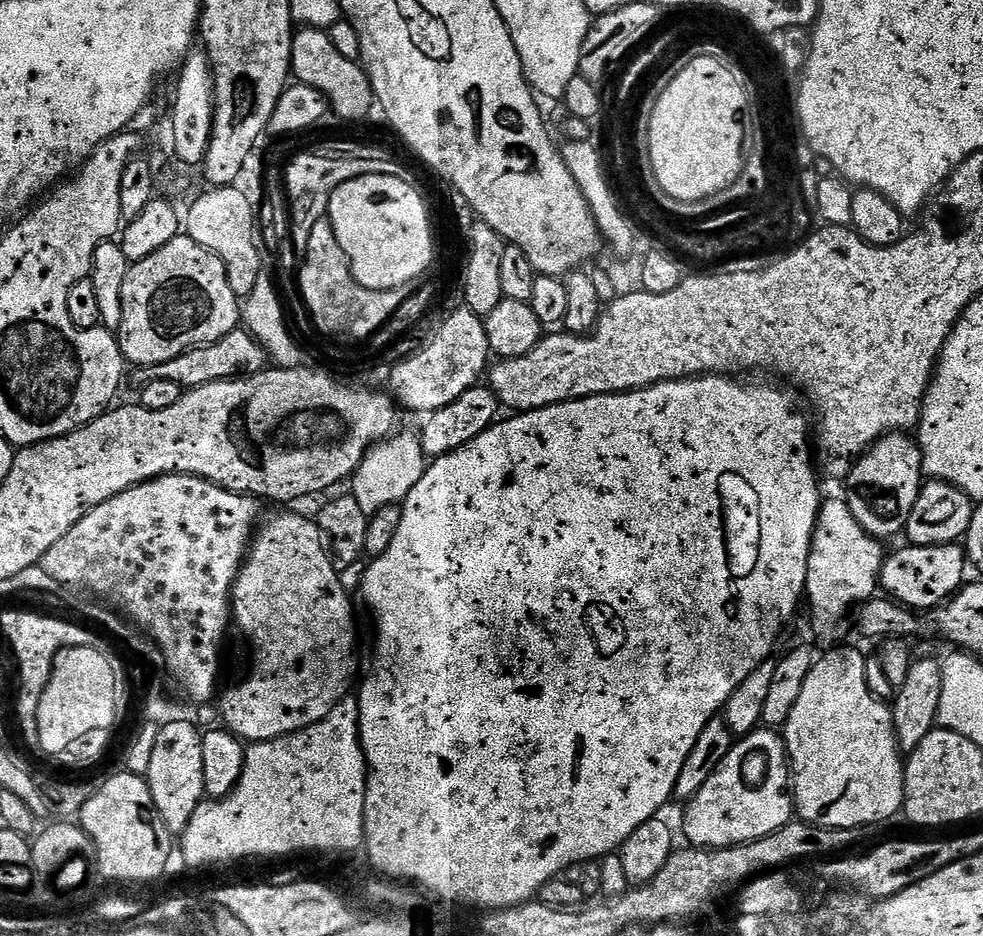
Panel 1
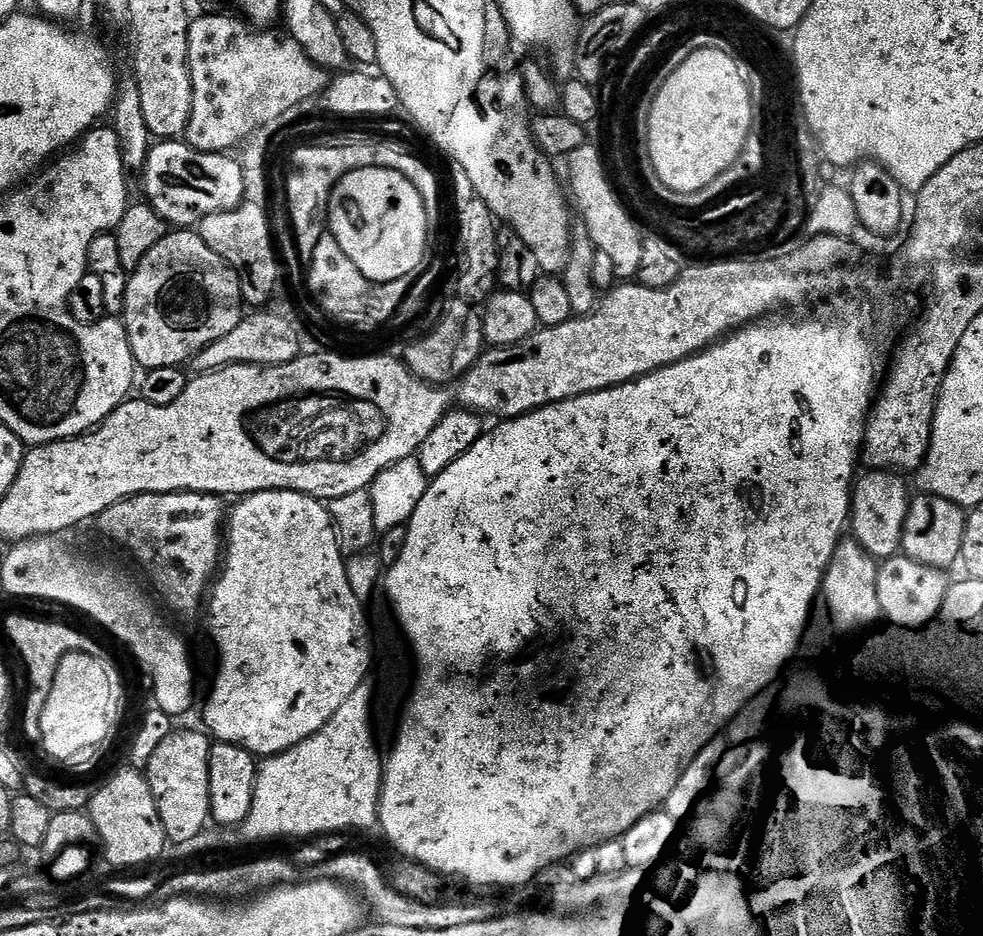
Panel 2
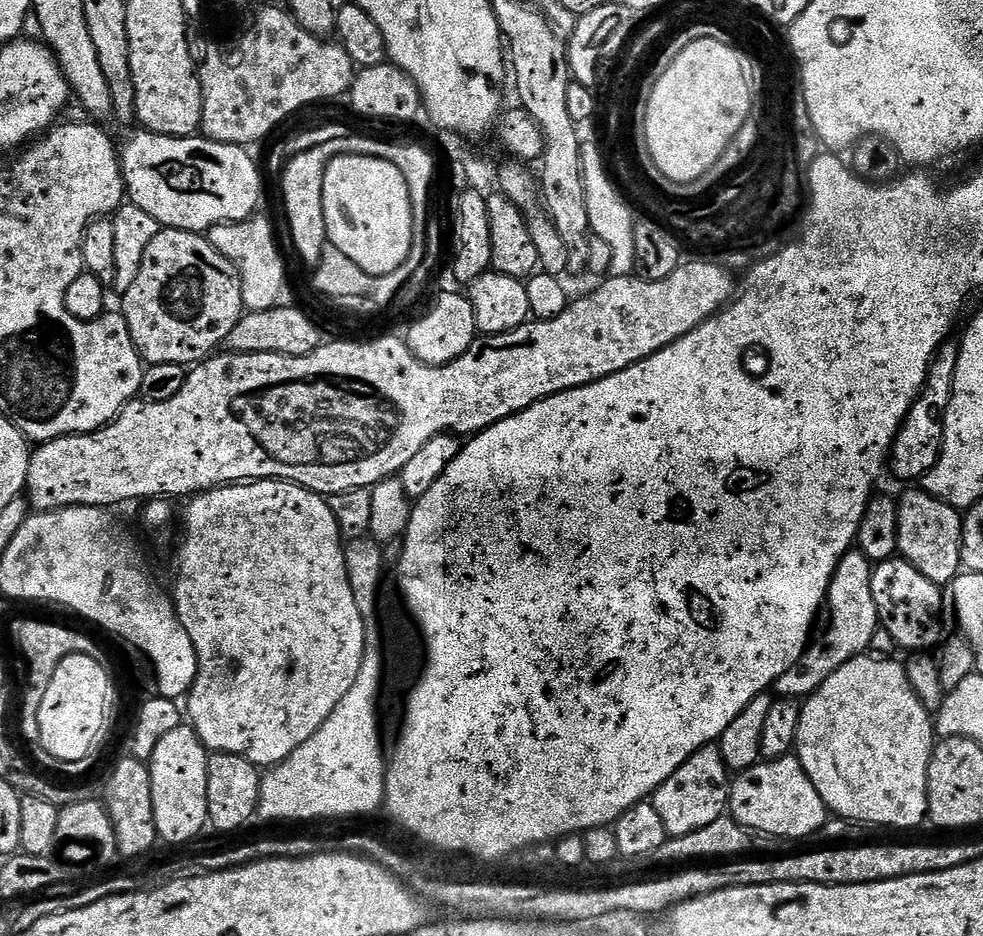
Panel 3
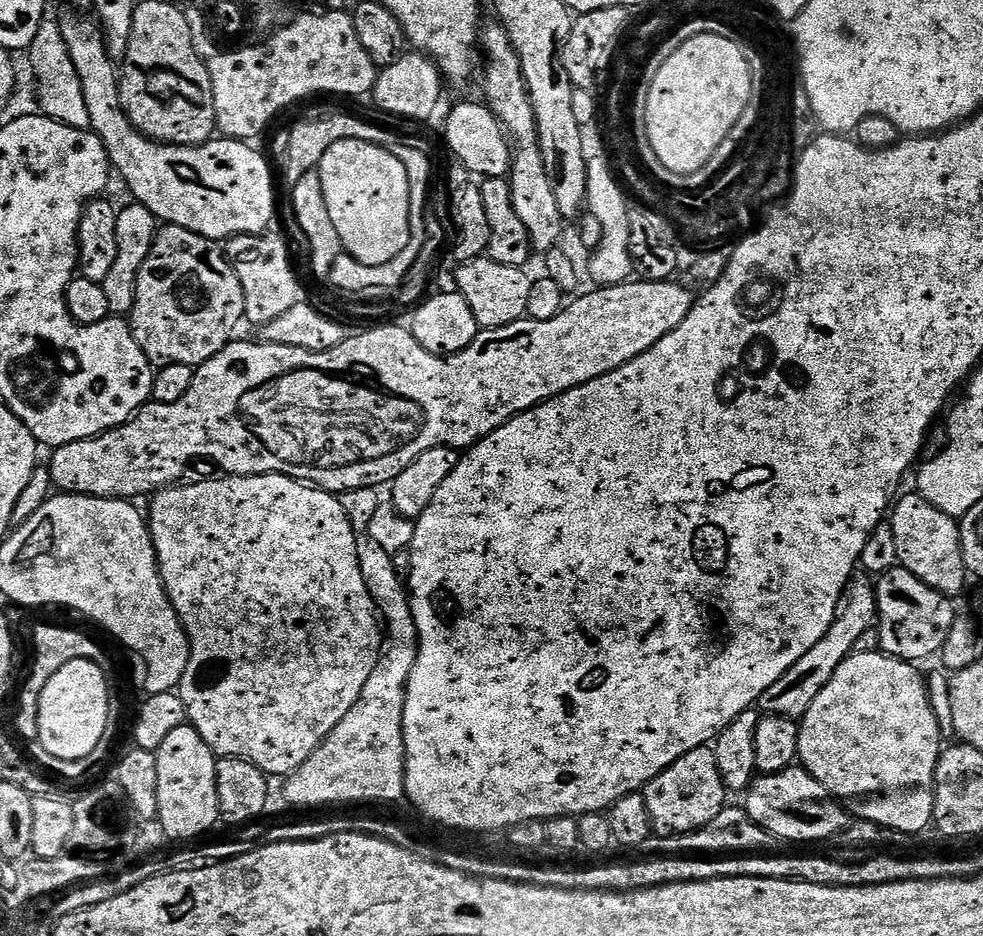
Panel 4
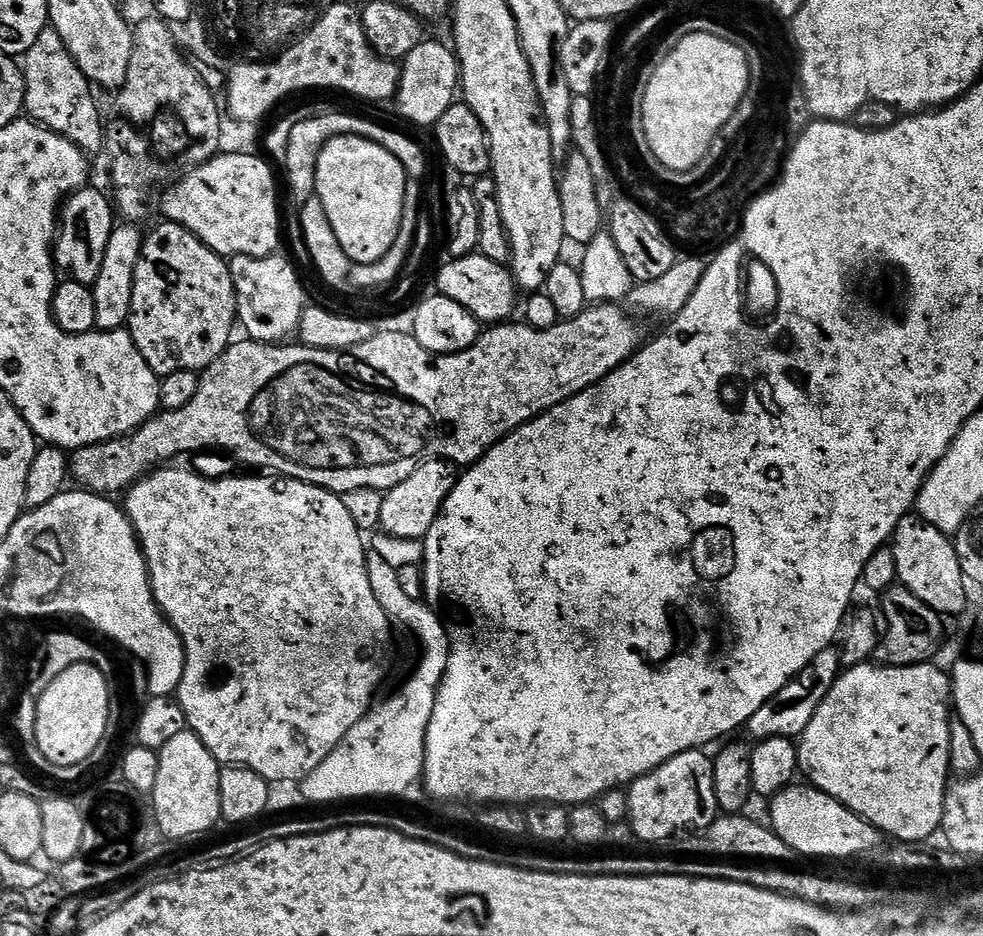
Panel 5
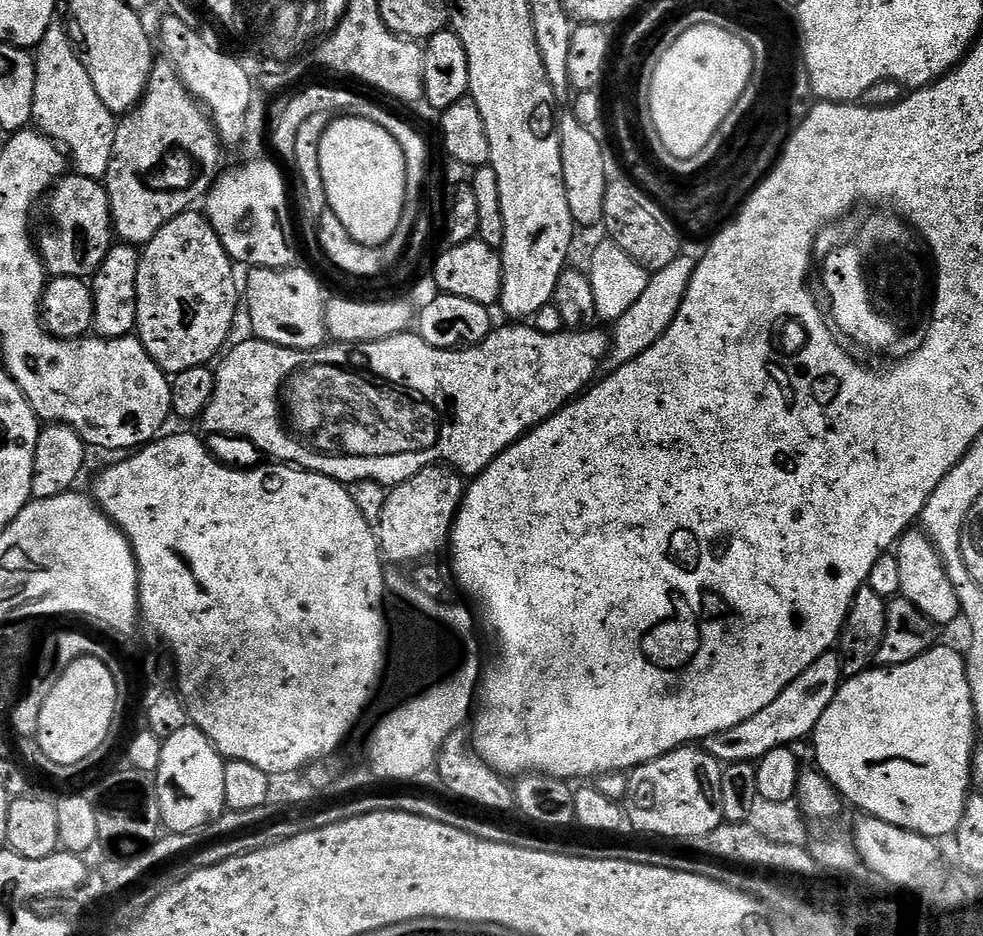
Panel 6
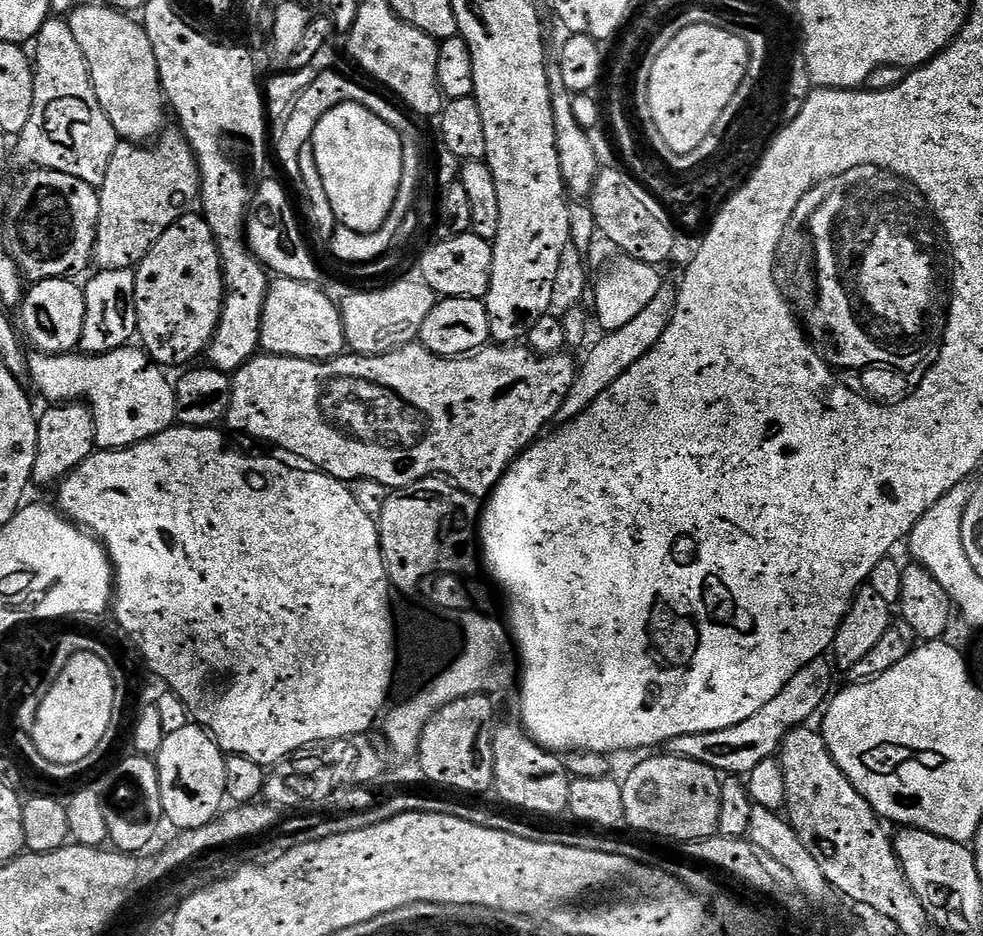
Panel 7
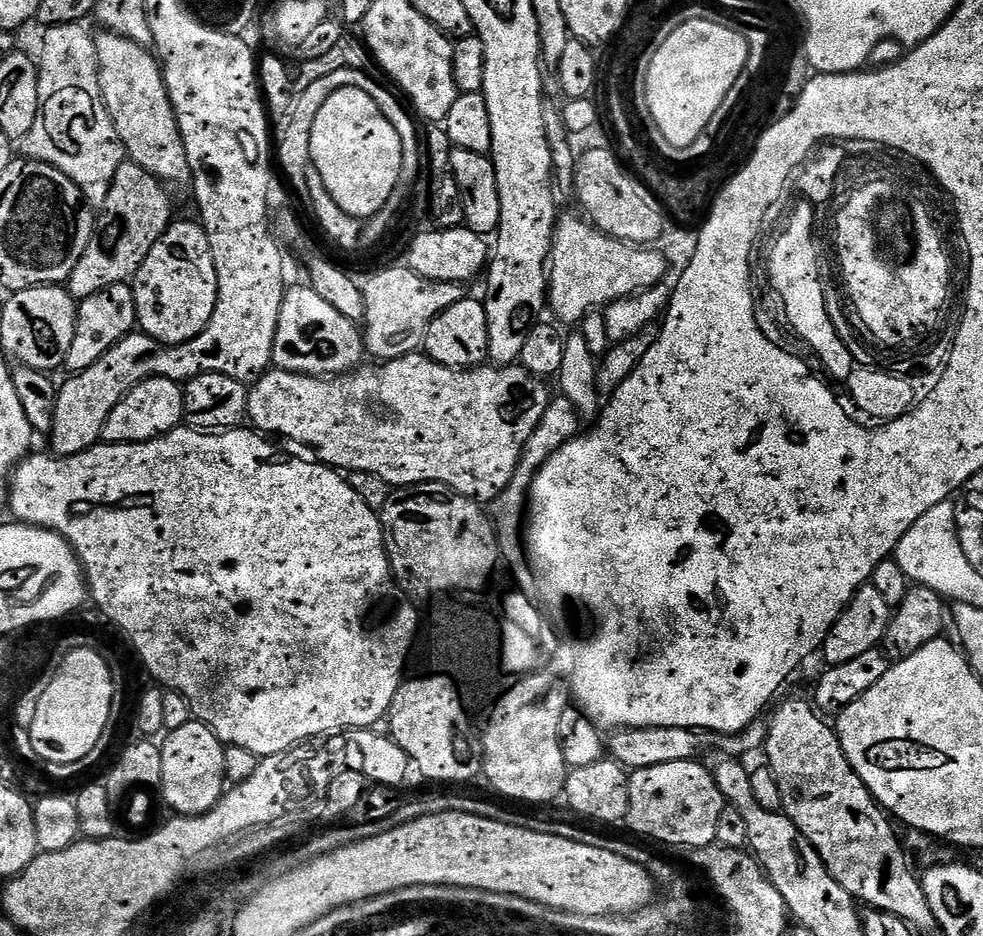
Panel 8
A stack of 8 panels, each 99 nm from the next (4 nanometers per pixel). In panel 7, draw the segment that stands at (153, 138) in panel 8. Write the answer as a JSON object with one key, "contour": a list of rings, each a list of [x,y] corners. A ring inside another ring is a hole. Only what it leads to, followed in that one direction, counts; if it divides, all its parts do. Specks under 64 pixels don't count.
{"contour":[[[104,2],[84,4],[81,8],[80,5],[73,7],[72,11],[67,13],[66,19],[70,30],[74,30],[74,38],[77,40],[78,46],[82,46],[82,54],[88,63],[94,94],[98,94],[98,102],[102,106],[102,110],[106,110],[106,118],[110,118],[110,126],[114,126],[117,137],[121,141],[139,145],[151,141],[161,131],[160,123],[164,120],[164,112],[166,116],[166,101],[164,89],[160,87],[154,46],[150,46],[150,38],[146,34],[143,23],[129,13],[121,12],[118,8],[108,7]]]}

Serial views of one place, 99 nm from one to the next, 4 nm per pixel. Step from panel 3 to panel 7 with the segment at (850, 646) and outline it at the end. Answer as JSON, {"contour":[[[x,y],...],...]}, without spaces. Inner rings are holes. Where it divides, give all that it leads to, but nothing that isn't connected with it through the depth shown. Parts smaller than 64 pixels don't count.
{"contour":[[[824,658],[802,666],[802,670],[798,670],[798,674],[786,682],[782,694],[766,702],[766,706],[762,706],[758,714],[746,718],[746,722],[726,726],[726,730],[710,730],[706,734],[682,734],[682,738],[668,741],[667,755],[702,762],[702,766],[710,766],[718,774],[747,777],[759,763],[773,759],[779,753],[783,740],[791,731],[807,725],[808,719],[827,705],[834,692],[832,672],[833,665]]]}

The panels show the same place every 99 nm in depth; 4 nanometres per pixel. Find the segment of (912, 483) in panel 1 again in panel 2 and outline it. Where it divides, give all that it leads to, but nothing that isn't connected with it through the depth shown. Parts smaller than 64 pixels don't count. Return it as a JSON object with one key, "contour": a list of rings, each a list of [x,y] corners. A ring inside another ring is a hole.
{"contour":[[[868,470],[852,486],[850,530],[860,544],[877,561],[887,560],[901,551],[900,539],[910,503],[910,491],[904,485],[905,477],[892,470]],[[901,476],[901,477],[900,477]],[[861,479],[861,480],[860,480]]]}

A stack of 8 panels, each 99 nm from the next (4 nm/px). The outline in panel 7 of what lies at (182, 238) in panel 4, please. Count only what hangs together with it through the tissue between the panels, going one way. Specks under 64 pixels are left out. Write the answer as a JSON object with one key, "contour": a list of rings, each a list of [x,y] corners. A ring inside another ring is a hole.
{"contour":[[[186,214],[182,218],[178,218],[178,222],[174,222],[174,226],[170,226],[170,230],[166,230],[166,234],[162,234],[162,238],[158,238],[158,242],[154,242],[154,246],[148,251],[146,258],[142,258],[142,262],[137,264],[134,269],[136,274],[136,309],[138,310],[138,326],[136,327],[136,331],[139,343],[155,363],[168,370],[171,370],[175,364],[184,364],[180,366],[191,365],[195,361],[192,359],[199,352],[201,355],[207,349],[208,343],[210,343],[212,336],[216,332],[216,327],[220,325],[220,311],[224,308],[224,269],[220,266],[220,251],[216,245],[216,239],[210,230],[210,226],[205,222],[203,215],[192,215]]]}

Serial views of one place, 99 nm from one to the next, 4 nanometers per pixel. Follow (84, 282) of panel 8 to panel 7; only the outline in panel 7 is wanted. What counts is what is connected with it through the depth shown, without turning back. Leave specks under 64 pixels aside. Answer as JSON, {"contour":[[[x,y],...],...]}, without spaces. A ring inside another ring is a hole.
{"contour":[[[166,132],[151,146],[117,143],[98,190],[98,230],[92,251],[97,269],[135,269],[142,258],[146,258],[154,242],[158,242],[158,238],[162,238],[162,234],[166,234],[166,230],[170,230],[178,218],[186,215],[191,204],[195,205],[199,201],[200,166],[194,150],[183,132]]]}

